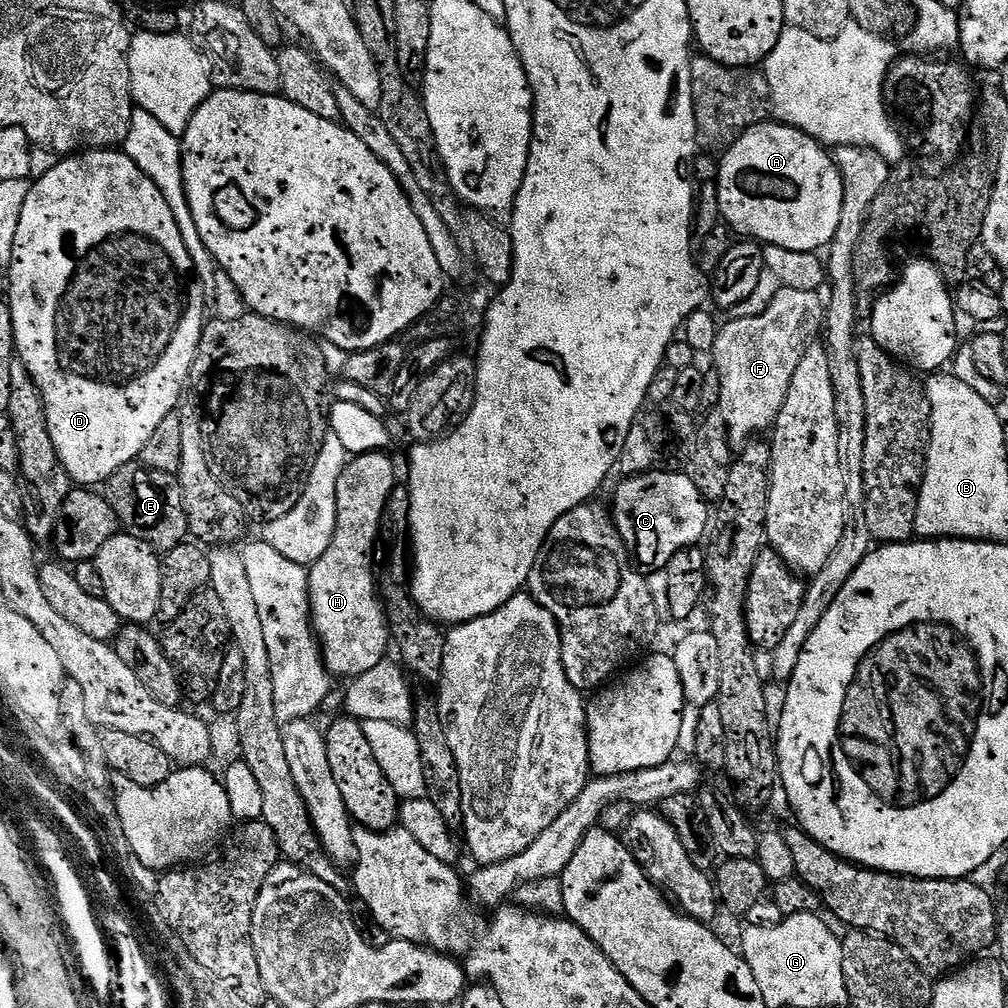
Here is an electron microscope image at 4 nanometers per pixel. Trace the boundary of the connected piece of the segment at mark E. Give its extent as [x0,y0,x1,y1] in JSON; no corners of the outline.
[102,462,189,554]

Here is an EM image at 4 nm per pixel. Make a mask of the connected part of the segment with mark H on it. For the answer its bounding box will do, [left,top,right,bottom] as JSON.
[308,451,397,678]

